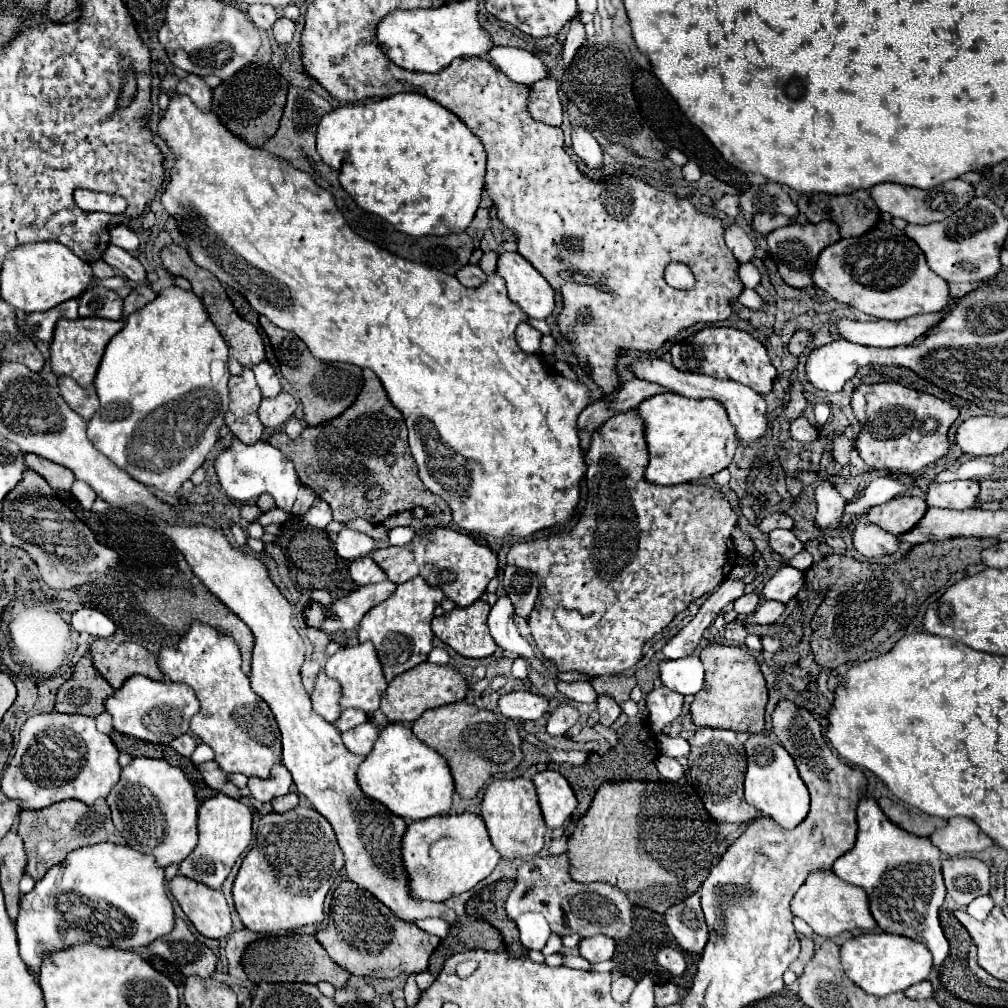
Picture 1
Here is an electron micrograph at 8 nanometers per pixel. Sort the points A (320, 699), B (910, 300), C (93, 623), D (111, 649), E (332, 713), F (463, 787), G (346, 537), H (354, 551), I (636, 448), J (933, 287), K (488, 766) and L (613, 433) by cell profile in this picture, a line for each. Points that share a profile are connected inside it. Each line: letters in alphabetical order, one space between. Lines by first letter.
A E
B J
C
D
F K
G H
I L

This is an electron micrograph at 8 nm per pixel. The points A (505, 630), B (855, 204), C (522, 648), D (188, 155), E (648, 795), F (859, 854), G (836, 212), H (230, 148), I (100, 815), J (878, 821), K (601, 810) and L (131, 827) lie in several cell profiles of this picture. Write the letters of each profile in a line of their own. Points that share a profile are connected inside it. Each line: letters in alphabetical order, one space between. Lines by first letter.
A C
B G
D H
E K
F J
I
L

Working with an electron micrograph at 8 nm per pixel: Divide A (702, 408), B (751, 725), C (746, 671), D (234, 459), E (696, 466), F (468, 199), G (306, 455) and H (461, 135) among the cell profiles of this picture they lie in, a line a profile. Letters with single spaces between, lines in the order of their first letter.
A E
B C
D
F H
G

